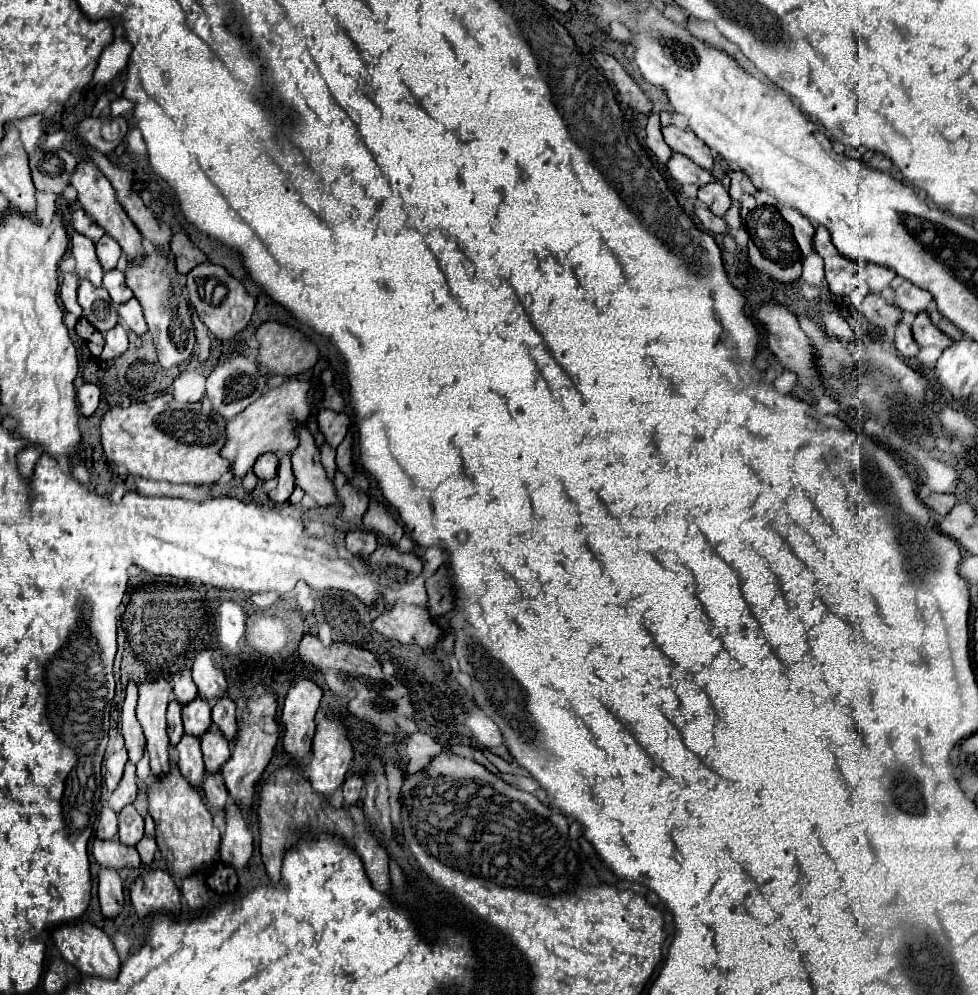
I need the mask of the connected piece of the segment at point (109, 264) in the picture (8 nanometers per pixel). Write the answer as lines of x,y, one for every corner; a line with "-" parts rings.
103,235
95,247
97,247
97,257
99,257
103,269
105,271
115,269
119,263
119,257
121,257
121,247
117,245
117,241
111,235

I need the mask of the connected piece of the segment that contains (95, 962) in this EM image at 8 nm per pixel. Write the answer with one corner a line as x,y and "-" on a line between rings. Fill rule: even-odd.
67,923
55,929
55,945
61,955
83,975
115,977
121,959
111,939
91,923

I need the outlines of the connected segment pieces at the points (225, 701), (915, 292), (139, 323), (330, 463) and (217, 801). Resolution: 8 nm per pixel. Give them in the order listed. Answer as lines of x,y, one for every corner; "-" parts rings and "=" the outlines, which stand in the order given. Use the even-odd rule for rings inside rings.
227,695
219,697
213,705
213,723
217,723
219,731
233,741
233,737
237,735
237,713
235,713
235,703
233,699
229,699
=
903,281
897,289
895,289
895,303
901,311
909,311
913,315
921,313
927,309
929,301
933,297
929,295
929,291
925,289
919,289
917,285
909,283
909,281
=
135,297
119,307
119,315
121,315
121,319
127,323
127,327
135,335
145,335
147,333
147,323
145,323
145,317
143,317
143,307
141,307
141,303
=
326,442
321,447
321,464
323,465
329,479
334,480
336,471
335,462
336,451
331,448
=
205,773
205,779
201,783
201,789
205,791
205,797
211,805
215,807
225,807
227,803
227,789
225,789
225,783
223,783
223,777
221,773

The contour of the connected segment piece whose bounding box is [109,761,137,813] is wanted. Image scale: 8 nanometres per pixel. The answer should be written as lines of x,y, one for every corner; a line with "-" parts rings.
129,761
125,765
125,771
123,771
123,779
121,783
117,785
117,789
111,793
109,797
109,807
119,813
125,805
133,803
135,801
135,795
137,795
137,785
135,785
135,765

